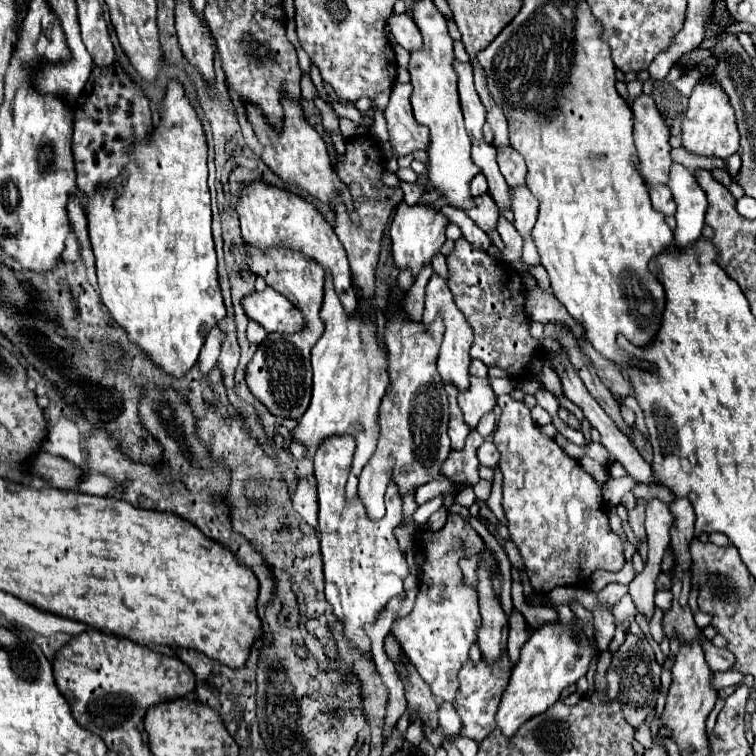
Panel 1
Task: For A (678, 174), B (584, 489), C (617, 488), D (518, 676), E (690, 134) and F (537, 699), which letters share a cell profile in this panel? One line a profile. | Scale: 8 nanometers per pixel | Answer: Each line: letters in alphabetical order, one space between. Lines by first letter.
A
B
C
D F
E

